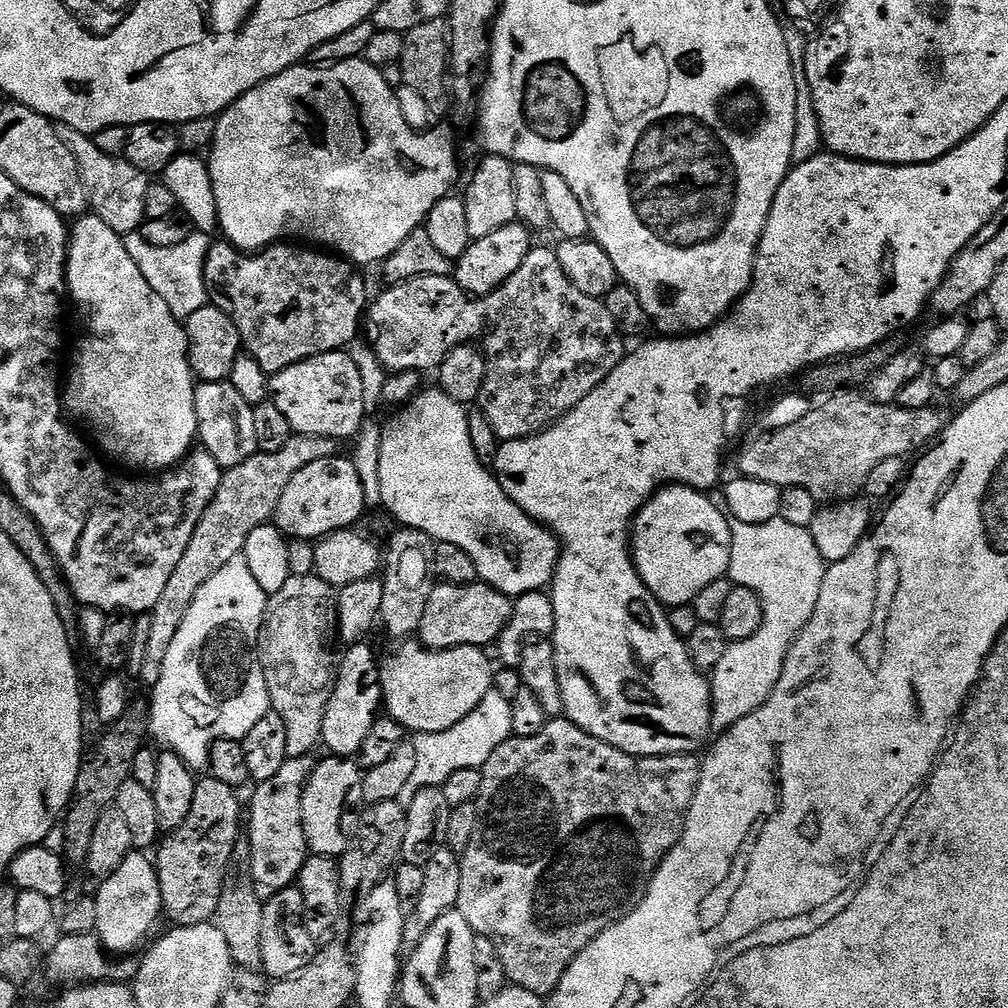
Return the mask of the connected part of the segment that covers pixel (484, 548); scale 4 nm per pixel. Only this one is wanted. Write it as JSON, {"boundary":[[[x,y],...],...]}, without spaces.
{"boundary":[[[424,390],[413,396],[397,412],[400,413],[389,424],[385,423],[382,428],[382,454],[378,458],[378,466],[380,467],[380,477],[382,478],[383,511],[392,512],[393,518],[398,522],[397,525],[413,528],[414,530],[422,530],[427,536],[431,536],[437,542],[450,542],[454,546],[462,546],[462,550],[466,550],[466,554],[470,554],[470,558],[474,558],[474,566],[478,566],[480,580],[492,588],[498,589],[500,592],[505,592],[507,596],[519,598],[519,596],[526,595],[527,592],[536,592],[539,588],[547,589],[551,585],[552,575],[556,573],[556,564],[560,561],[562,551],[560,541],[543,524],[539,524],[537,520],[531,520],[507,496],[502,490],[502,486],[497,482],[495,475],[490,471],[489,465],[485,461],[480,460],[478,454],[474,454],[474,446],[470,442],[470,426],[468,425],[468,412],[465,405],[454,402],[454,398],[450,398],[439,390],[433,390],[433,392]]]}

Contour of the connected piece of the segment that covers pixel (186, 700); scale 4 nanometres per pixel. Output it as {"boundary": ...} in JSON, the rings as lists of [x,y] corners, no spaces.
{"boundary":[[[241,555],[234,558],[234,562],[226,562],[226,566],[222,566],[222,570],[218,570],[218,574],[214,574],[214,578],[210,578],[210,582],[206,582],[206,586],[202,586],[198,594],[194,594],[194,602],[190,605],[190,610],[186,610],[186,618],[182,618],[182,626],[178,626],[178,635],[170,645],[170,654],[166,654],[166,662],[162,666],[162,678],[158,678],[158,682],[154,685],[156,697],[152,700],[152,712],[150,708],[150,732],[154,740],[156,736],[155,743],[161,749],[177,752],[193,770],[199,768],[204,770],[209,767],[209,752],[217,740],[243,741],[244,736],[250,734],[250,729],[270,710],[268,683],[264,668],[260,665],[260,642],[264,630],[264,612],[268,609],[268,598],[269,595],[259,586],[257,578],[254,578],[250,566]]]}

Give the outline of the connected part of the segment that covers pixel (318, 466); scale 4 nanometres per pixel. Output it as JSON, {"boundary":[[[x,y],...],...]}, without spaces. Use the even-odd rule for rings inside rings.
{"boundary":[[[337,454],[322,458],[322,462],[302,466],[302,470],[290,478],[282,499],[278,501],[274,524],[288,538],[319,542],[325,536],[359,525],[356,523],[363,512],[366,512],[366,505],[358,470],[354,470],[354,462],[347,455]]]}

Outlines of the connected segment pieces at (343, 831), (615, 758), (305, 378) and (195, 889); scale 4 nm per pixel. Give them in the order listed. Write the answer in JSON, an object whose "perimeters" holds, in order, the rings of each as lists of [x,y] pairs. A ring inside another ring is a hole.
{"perimeters":[[[[329,755],[327,759],[324,761],[321,759],[317,763],[316,769],[312,771],[312,777],[308,779],[308,785],[302,798],[302,822],[308,851],[311,855],[339,858],[350,846],[352,836],[356,833],[356,827],[360,825],[360,813],[365,807],[364,772],[355,759],[334,755]]],[[[552,718],[539,734],[532,735],[531,738],[522,738],[521,736],[512,736],[506,742],[502,742],[502,746],[498,746],[498,750],[494,750],[494,754],[490,754],[490,758],[483,766],[482,790],[480,791],[480,799],[476,801],[477,808],[477,829],[474,830],[474,836],[470,839],[470,844],[465,849],[463,855],[460,856],[460,869],[462,870],[462,886],[458,889],[458,902],[455,911],[462,914],[462,918],[466,918],[466,922],[470,922],[472,931],[477,936],[485,936],[496,943],[496,949],[500,955],[502,966],[506,970],[509,981],[515,987],[522,990],[530,990],[535,996],[547,998],[551,996],[552,991],[558,986],[558,982],[562,982],[562,973],[574,962],[574,958],[578,958],[578,954],[582,954],[582,950],[586,950],[586,946],[590,946],[590,942],[594,942],[594,938],[598,938],[598,934],[605,932],[610,926],[614,926],[622,918],[629,916],[636,907],[644,901],[644,895],[648,893],[650,882],[654,878],[654,874],[660,869],[660,863],[670,854],[670,850],[680,840],[680,835],[684,833],[684,823],[688,817],[690,806],[694,802],[694,794],[698,790],[698,782],[700,781],[700,766],[702,760],[696,754],[681,754],[679,756],[631,756],[622,750],[618,750],[614,746],[610,746],[606,742],[602,742],[598,738],[594,738],[590,734],[586,734],[586,730],[582,730],[578,726],[574,726],[574,722],[570,722],[567,718]]],[[[347,351],[327,352],[321,356],[306,358],[294,366],[286,366],[286,370],[271,373],[268,390],[274,406],[282,410],[282,415],[286,418],[286,422],[290,422],[295,435],[317,436],[337,442],[348,439],[351,441],[360,435],[360,427],[366,419],[362,378],[358,374],[358,366],[354,366],[351,355]]],[[[213,778],[197,779],[189,817],[176,832],[165,835],[155,849],[163,915],[169,916],[173,925],[189,928],[209,923],[215,917],[228,868],[232,865],[234,846],[242,839],[242,804],[240,808],[236,796],[237,789],[224,782]]]]}

